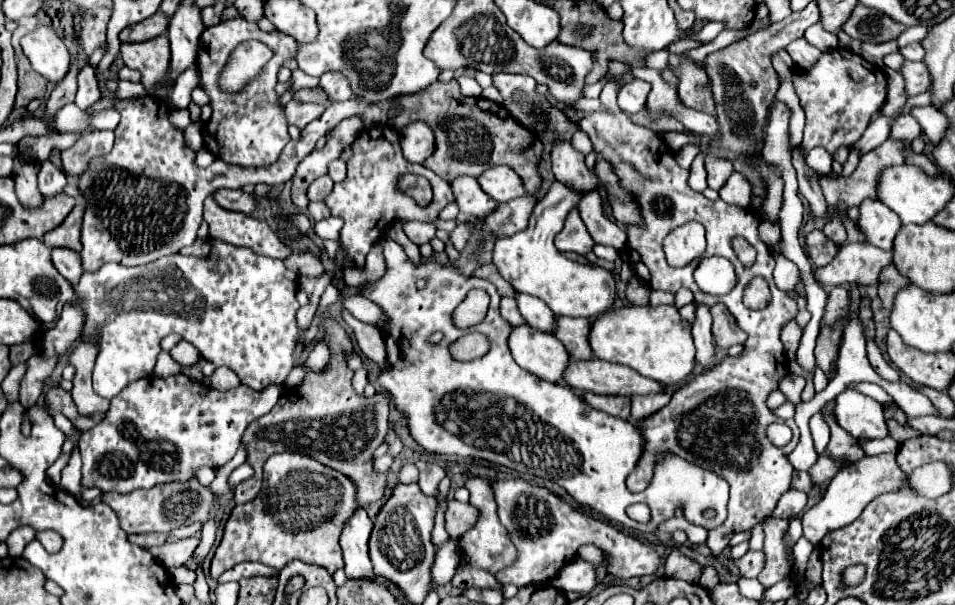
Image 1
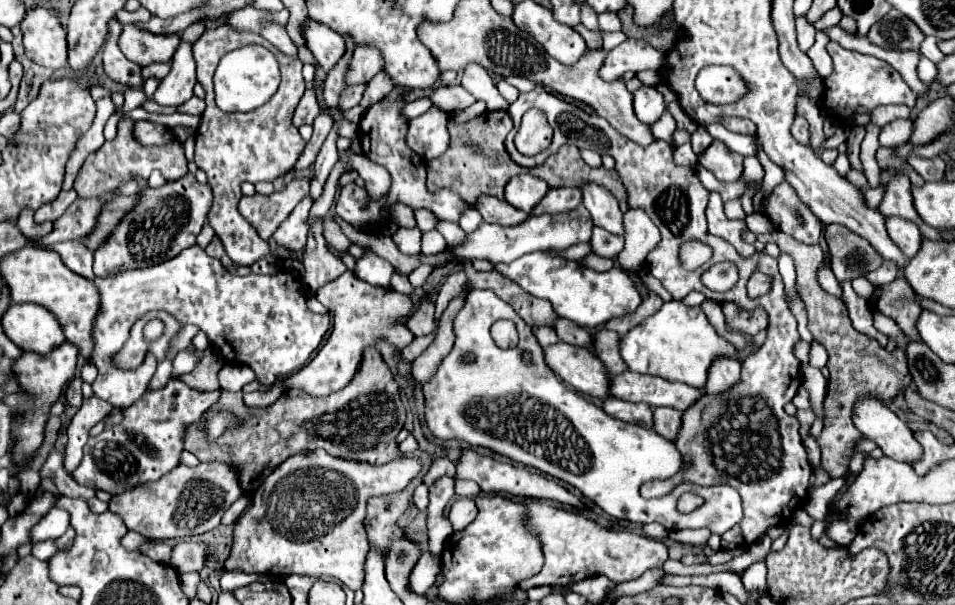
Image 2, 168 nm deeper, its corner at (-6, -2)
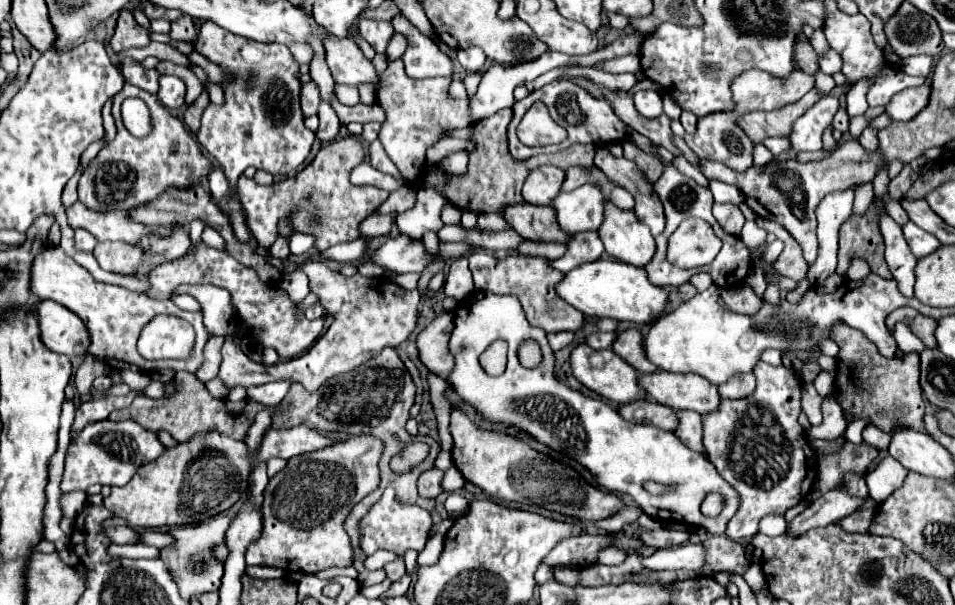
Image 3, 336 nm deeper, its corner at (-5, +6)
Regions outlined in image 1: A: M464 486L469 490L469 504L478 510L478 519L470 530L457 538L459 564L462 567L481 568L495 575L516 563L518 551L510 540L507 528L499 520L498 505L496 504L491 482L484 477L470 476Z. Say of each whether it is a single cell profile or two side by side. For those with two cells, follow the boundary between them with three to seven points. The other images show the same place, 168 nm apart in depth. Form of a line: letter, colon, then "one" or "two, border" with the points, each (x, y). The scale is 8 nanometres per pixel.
A: one

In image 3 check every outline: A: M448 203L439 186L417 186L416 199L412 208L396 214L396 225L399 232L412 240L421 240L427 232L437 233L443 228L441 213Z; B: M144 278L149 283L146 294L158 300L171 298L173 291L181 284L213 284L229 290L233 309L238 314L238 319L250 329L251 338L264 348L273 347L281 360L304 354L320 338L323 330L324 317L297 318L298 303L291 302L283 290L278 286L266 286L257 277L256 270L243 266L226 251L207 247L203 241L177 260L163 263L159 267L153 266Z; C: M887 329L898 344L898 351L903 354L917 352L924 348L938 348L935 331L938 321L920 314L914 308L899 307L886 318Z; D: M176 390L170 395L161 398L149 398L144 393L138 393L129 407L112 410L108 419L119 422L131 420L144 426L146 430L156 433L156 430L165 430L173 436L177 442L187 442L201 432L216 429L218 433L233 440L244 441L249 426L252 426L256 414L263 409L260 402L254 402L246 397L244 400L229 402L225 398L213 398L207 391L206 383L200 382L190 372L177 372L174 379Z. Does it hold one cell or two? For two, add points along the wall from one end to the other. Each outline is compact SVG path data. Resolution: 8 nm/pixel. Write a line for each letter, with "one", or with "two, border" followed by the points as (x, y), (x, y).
A: one
B: one
C: two, border (892, 332), (898, 322), (904, 323), (926, 346)
D: one

